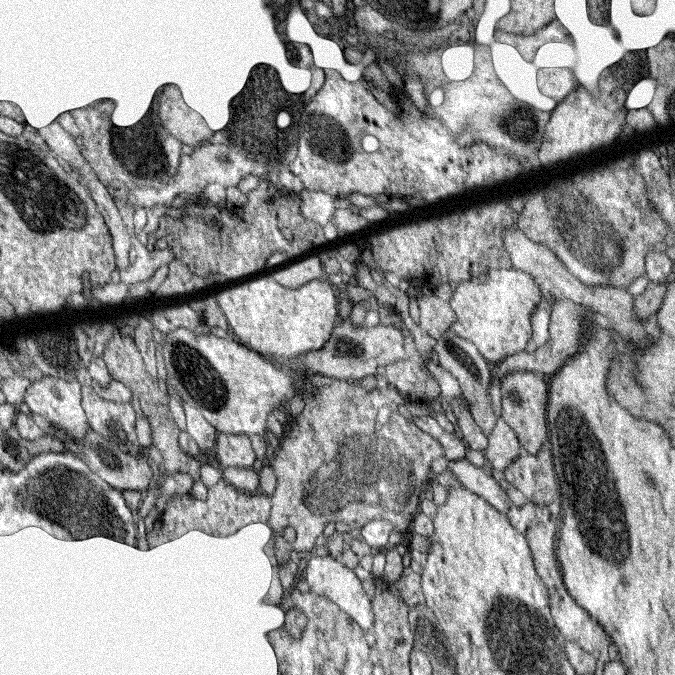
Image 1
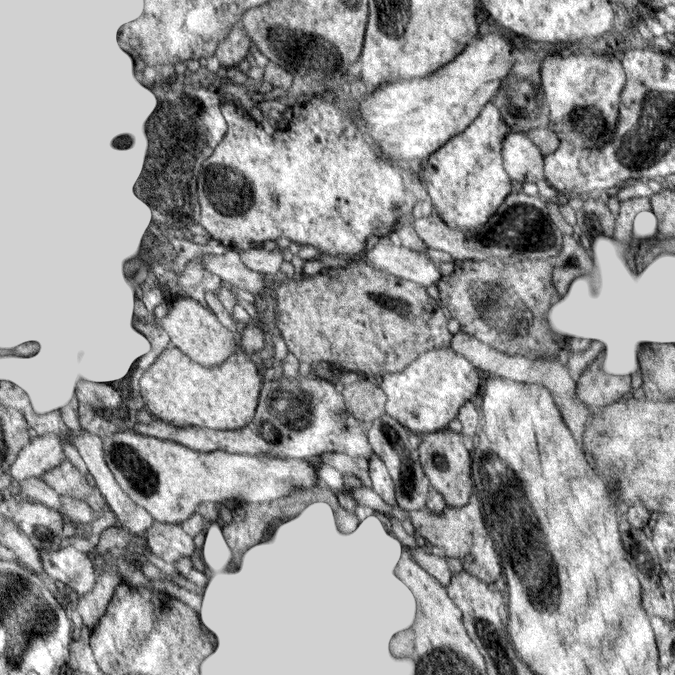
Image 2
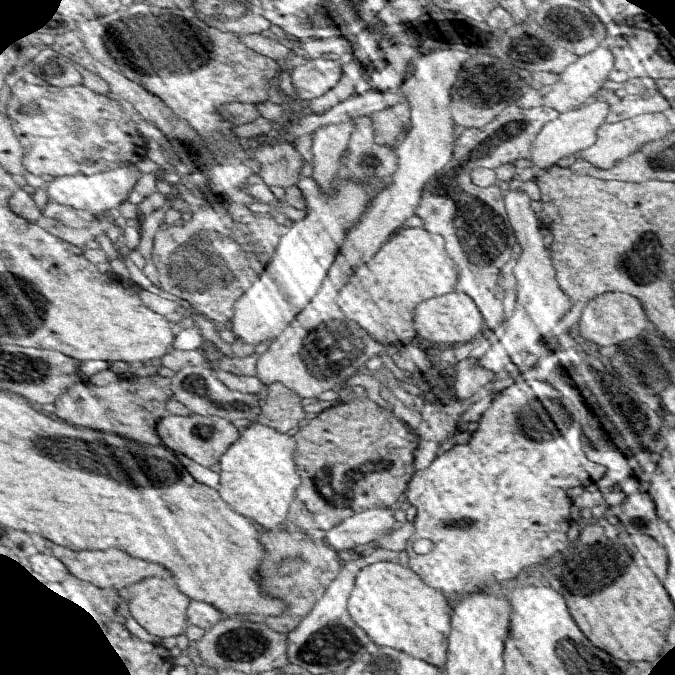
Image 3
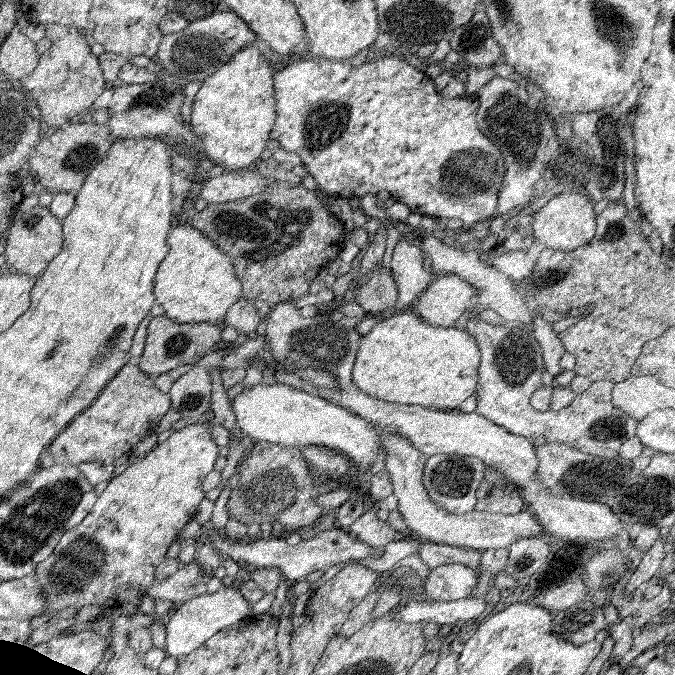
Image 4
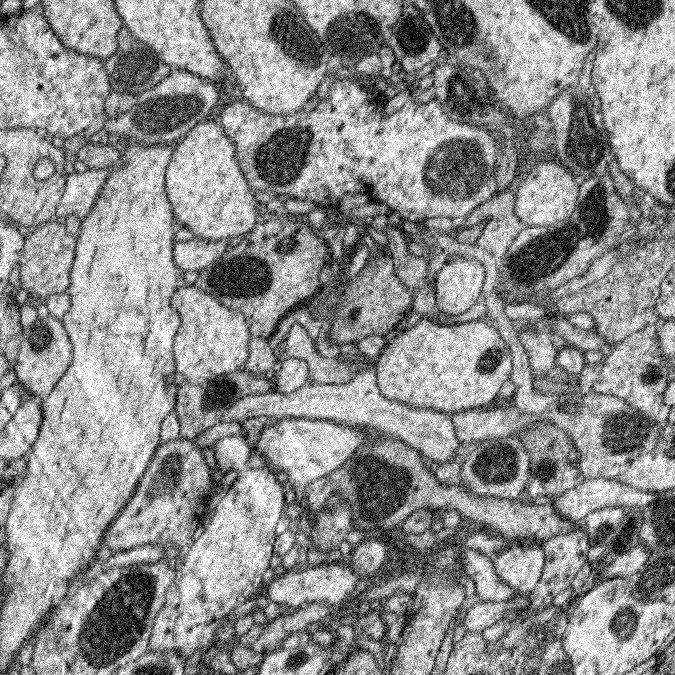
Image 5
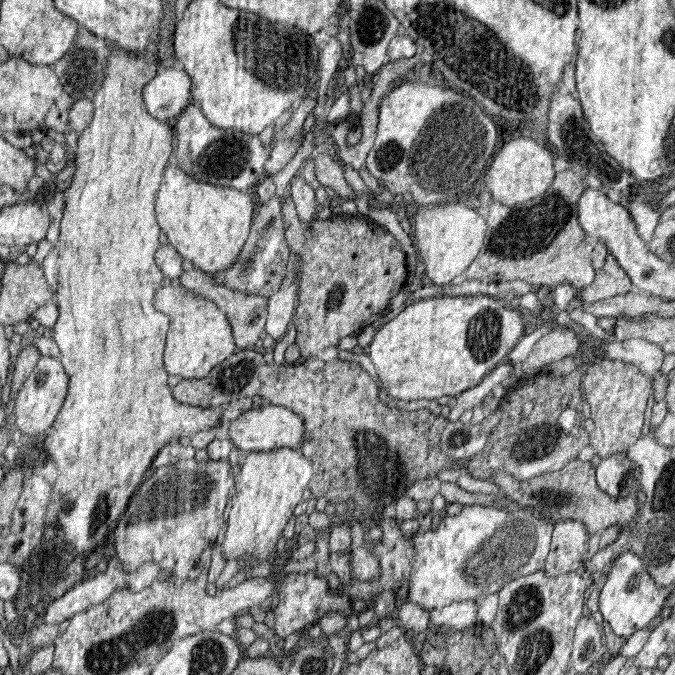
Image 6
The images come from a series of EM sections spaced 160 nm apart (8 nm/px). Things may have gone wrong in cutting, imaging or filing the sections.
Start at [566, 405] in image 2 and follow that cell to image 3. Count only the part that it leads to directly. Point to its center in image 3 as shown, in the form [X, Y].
[114, 569]

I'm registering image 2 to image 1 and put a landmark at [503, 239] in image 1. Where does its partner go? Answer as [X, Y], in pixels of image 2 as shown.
[419, 320]

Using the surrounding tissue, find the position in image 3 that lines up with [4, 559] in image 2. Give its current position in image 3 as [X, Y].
[382, 20]

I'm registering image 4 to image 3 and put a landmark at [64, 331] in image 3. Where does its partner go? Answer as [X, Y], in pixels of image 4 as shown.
[119, 513]

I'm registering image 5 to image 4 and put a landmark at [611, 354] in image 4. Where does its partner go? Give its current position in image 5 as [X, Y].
[636, 302]

